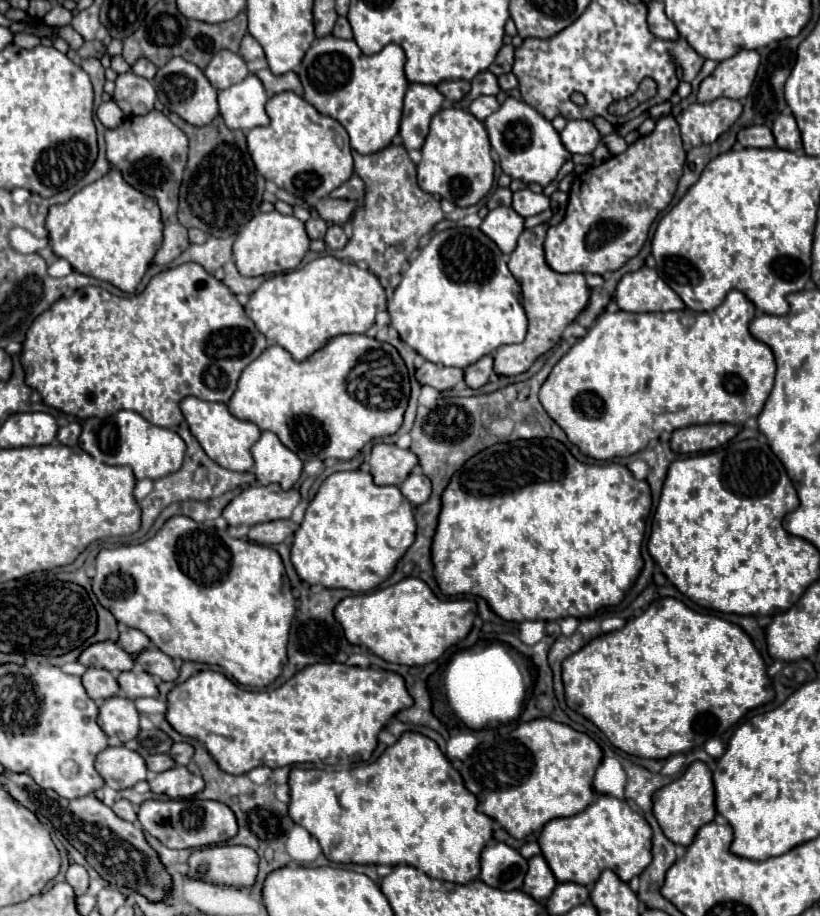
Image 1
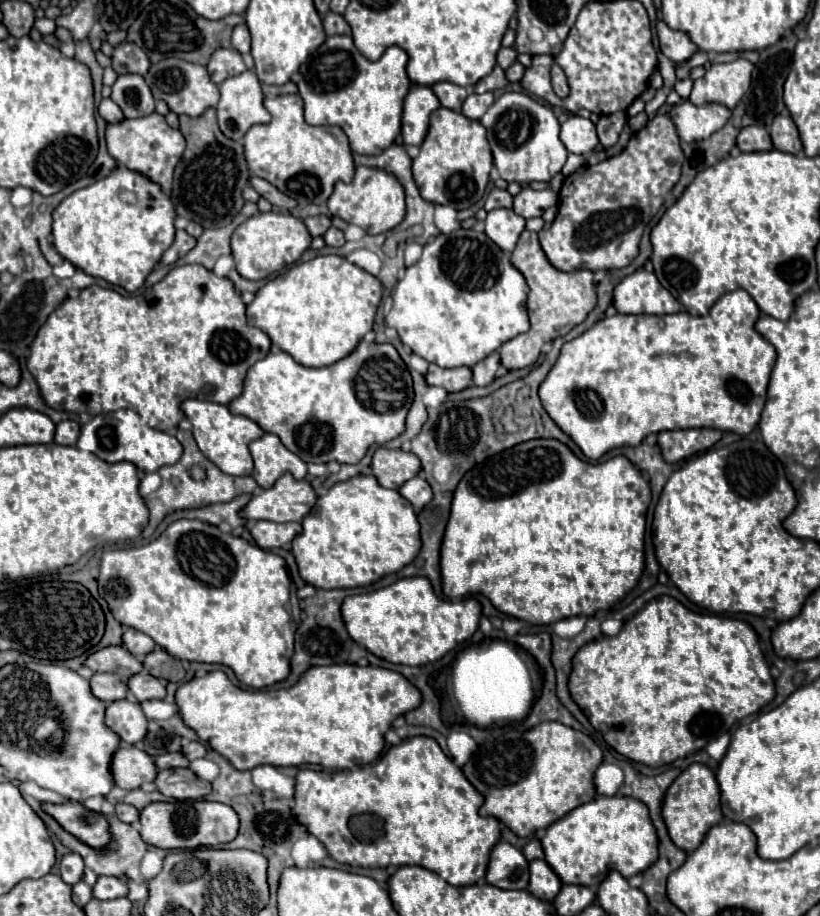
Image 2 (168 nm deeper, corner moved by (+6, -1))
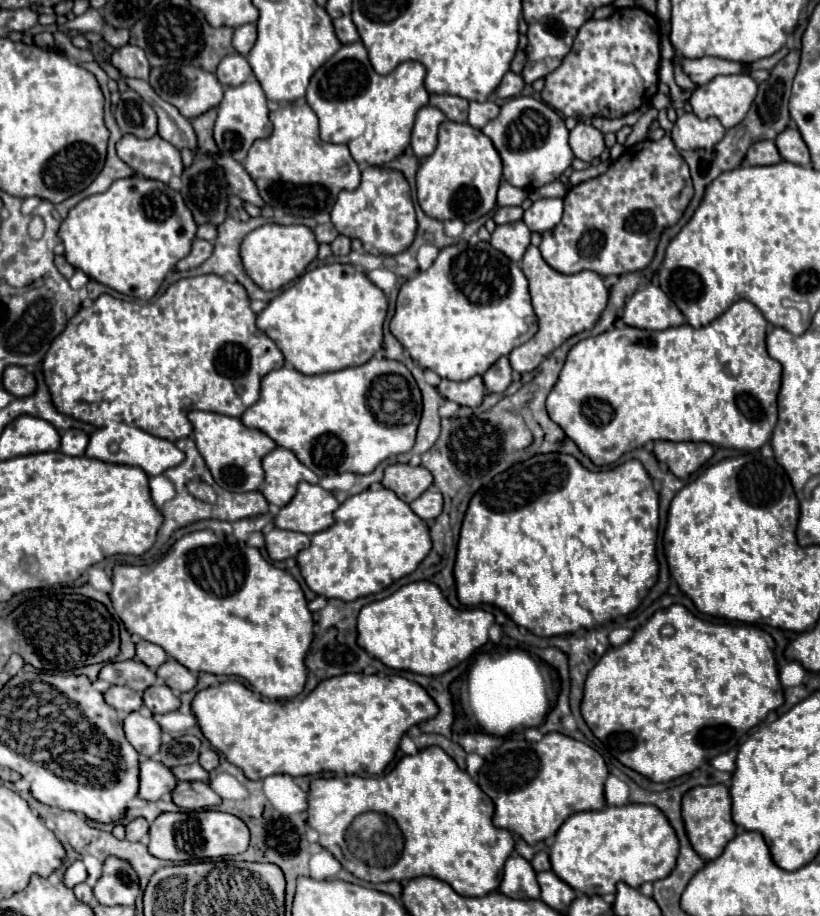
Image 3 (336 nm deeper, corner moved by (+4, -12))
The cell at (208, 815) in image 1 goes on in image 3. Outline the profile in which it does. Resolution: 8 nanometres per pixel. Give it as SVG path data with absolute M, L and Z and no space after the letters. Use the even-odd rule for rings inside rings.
M196 810L196 812L164 812L150 824L150 844L148 850L152 856L172 862L190 862L190 860L208 860L218 856L240 854L250 844L248 826L232 814L218 810Z

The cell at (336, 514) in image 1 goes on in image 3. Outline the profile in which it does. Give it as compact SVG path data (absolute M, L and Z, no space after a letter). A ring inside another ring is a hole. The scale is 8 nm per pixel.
M388 488L364 490L356 496L350 496L334 512L334 518L336 518L336 524L322 530L322 532L316 532L312 536L312 544L296 556L300 572L302 572L308 588L314 590L316 594L326 596L326 598L354 602L356 598L376 594L376 592L388 588L392 582L414 572L432 548L432 540L430 540L426 522L420 516L416 516L412 512L412 508L406 502L402 502Z

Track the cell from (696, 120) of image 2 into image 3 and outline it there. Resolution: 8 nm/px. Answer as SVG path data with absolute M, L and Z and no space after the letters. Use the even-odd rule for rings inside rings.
M684 112L678 116L672 128L672 140L678 150L698 150L712 148L726 134L726 128L718 118L700 120L692 112Z

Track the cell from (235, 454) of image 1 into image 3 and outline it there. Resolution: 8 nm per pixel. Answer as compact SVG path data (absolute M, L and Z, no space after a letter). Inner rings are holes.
M192 410L188 414L194 426L194 442L202 454L208 470L212 472L216 484L228 492L252 492L264 482L262 458L276 448L276 442L260 430L246 428L240 418L224 416L218 412Z

